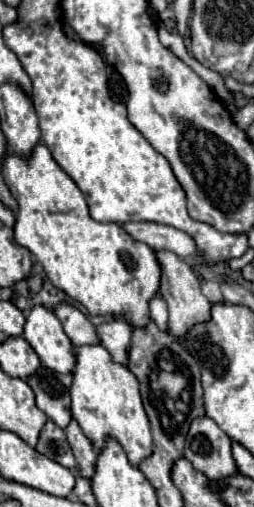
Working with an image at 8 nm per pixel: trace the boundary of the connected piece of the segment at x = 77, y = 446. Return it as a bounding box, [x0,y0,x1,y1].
[65,421,97,481]

